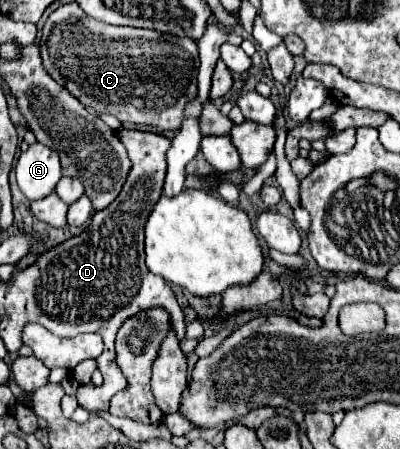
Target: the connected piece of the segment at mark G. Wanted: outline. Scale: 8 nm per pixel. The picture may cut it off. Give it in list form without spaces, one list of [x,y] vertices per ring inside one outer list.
[[[30,145],[18,159],[16,179],[20,191],[30,199],[44,199],[54,193],[62,177],[58,153],[46,145]]]

